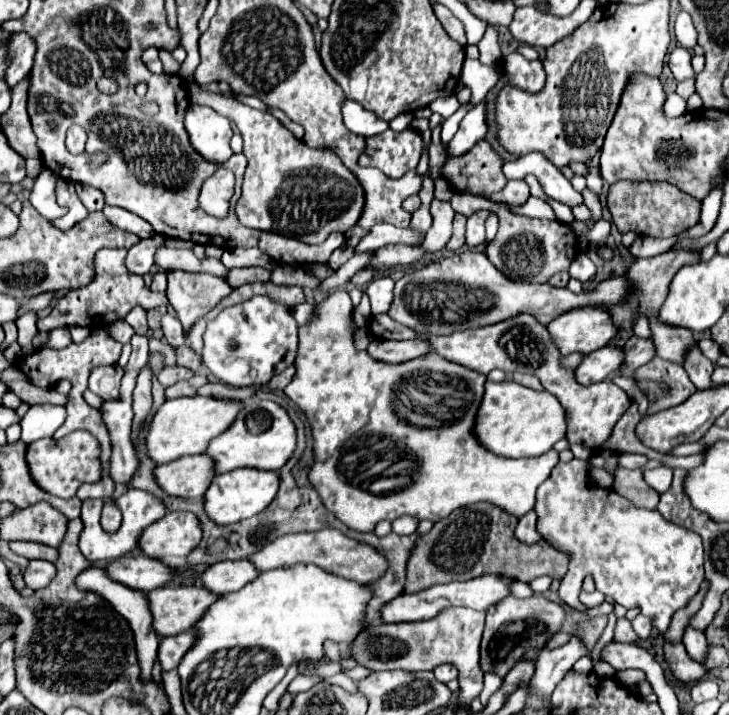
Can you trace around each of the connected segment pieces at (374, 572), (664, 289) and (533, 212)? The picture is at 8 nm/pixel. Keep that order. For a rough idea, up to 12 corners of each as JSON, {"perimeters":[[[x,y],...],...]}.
{"perimeters":[[[340,530],[276,538],[250,556],[258,570],[316,564],[360,584],[388,560]],[[668,250],[628,270],[632,292],[608,308],[620,326],[636,310],[658,314],[674,274],[700,250]],[[528,198],[522,206],[510,206],[512,212],[556,220],[546,200]]]}

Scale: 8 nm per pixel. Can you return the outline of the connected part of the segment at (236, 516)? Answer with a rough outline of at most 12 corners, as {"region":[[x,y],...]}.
{"region":[[256,468],[218,474],[206,512],[228,526],[262,512],[280,474]]}

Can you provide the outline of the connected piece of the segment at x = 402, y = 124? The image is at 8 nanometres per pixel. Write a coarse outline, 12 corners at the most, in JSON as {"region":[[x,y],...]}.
{"region":[[412,112],[399,114],[389,122],[400,132],[410,127]]}

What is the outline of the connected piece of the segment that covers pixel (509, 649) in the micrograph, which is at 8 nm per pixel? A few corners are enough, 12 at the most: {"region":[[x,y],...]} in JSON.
{"region":[[536,594],[490,606],[482,672],[504,678],[562,628],[564,608]]}

